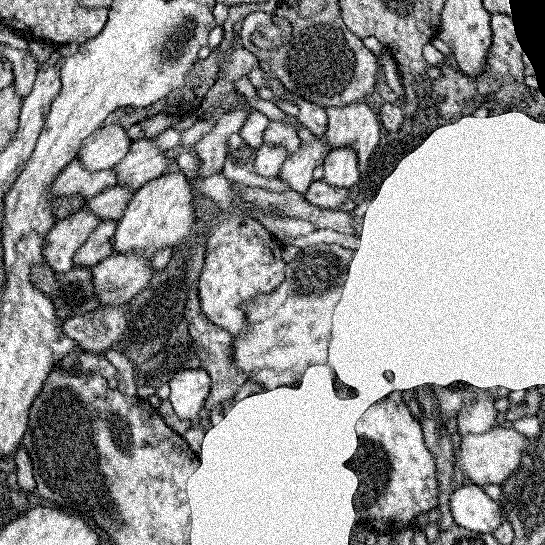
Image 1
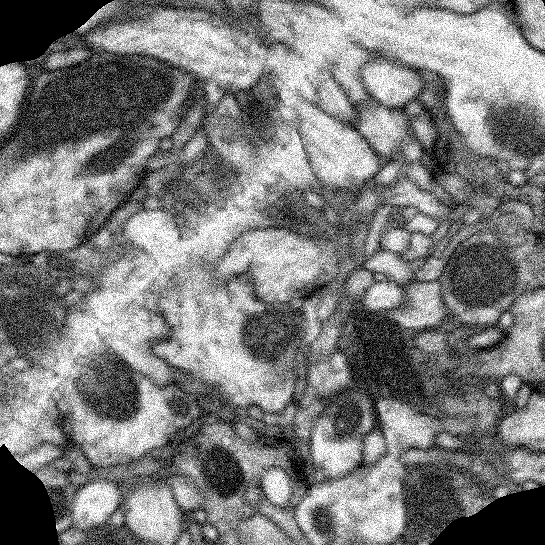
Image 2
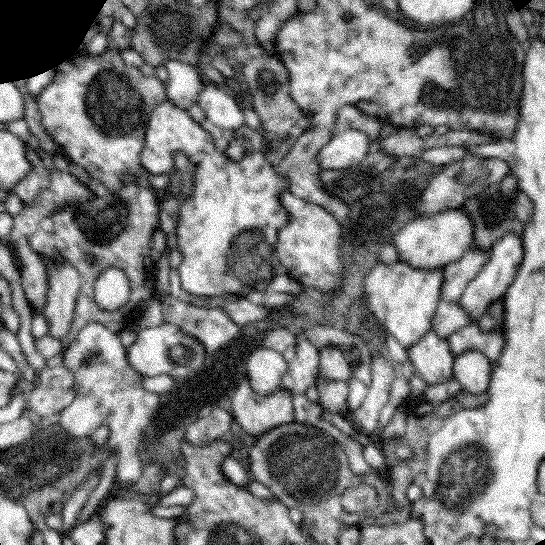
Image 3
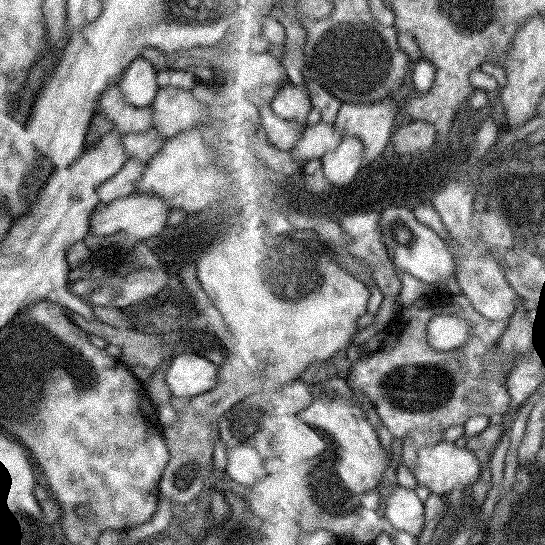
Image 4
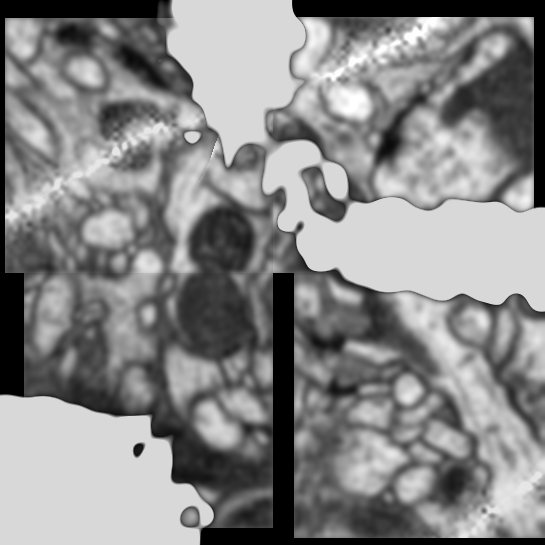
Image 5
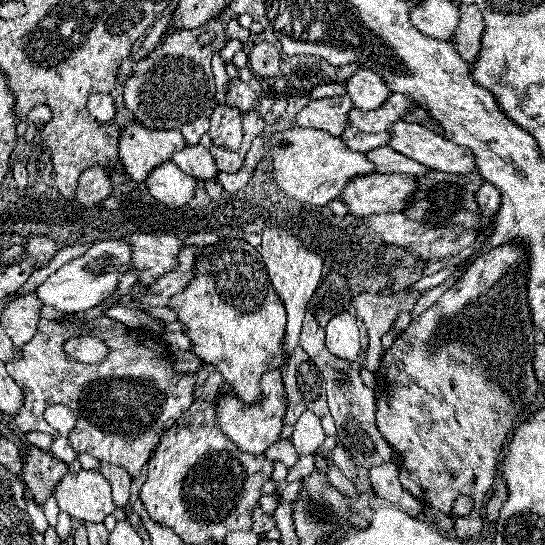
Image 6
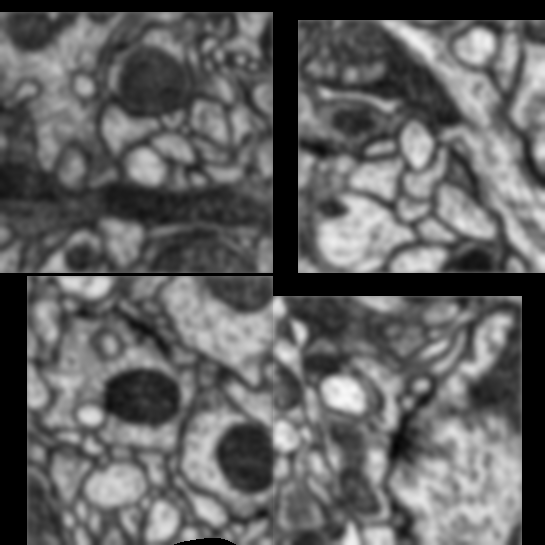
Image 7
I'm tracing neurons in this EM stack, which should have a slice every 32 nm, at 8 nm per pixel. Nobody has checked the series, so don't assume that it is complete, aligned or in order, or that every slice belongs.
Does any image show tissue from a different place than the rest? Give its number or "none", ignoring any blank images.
none

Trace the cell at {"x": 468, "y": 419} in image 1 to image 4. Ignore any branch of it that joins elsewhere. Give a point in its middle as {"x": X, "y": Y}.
{"x": 415, "y": 438}

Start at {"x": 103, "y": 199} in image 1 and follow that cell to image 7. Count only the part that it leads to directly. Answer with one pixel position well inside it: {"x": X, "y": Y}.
{"x": 408, "y": 212}

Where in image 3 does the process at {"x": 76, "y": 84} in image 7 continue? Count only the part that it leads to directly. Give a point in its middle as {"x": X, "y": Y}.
{"x": 236, "y": 475}

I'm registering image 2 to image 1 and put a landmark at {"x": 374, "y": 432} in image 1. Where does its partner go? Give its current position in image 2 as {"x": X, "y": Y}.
{"x": 144, "y": 401}

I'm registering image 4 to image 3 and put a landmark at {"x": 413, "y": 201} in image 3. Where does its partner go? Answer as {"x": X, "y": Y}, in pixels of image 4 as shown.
{"x": 164, "y": 290}

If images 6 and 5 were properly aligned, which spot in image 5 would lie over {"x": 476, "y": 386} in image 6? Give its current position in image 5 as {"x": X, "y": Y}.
{"x": 489, "y": 141}

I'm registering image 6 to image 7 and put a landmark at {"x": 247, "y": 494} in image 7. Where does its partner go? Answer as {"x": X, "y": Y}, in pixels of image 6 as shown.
{"x": 205, "y": 528}

